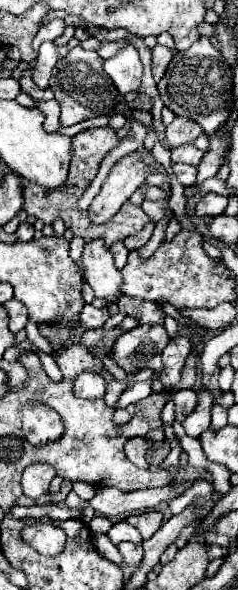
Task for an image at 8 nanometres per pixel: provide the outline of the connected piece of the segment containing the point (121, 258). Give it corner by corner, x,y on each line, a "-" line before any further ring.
113,243
109,251
113,253
113,259
115,259
115,267
117,267
117,269
123,269
123,267
125,267
125,263
127,263
127,255
129,255
127,247
125,247
123,243

